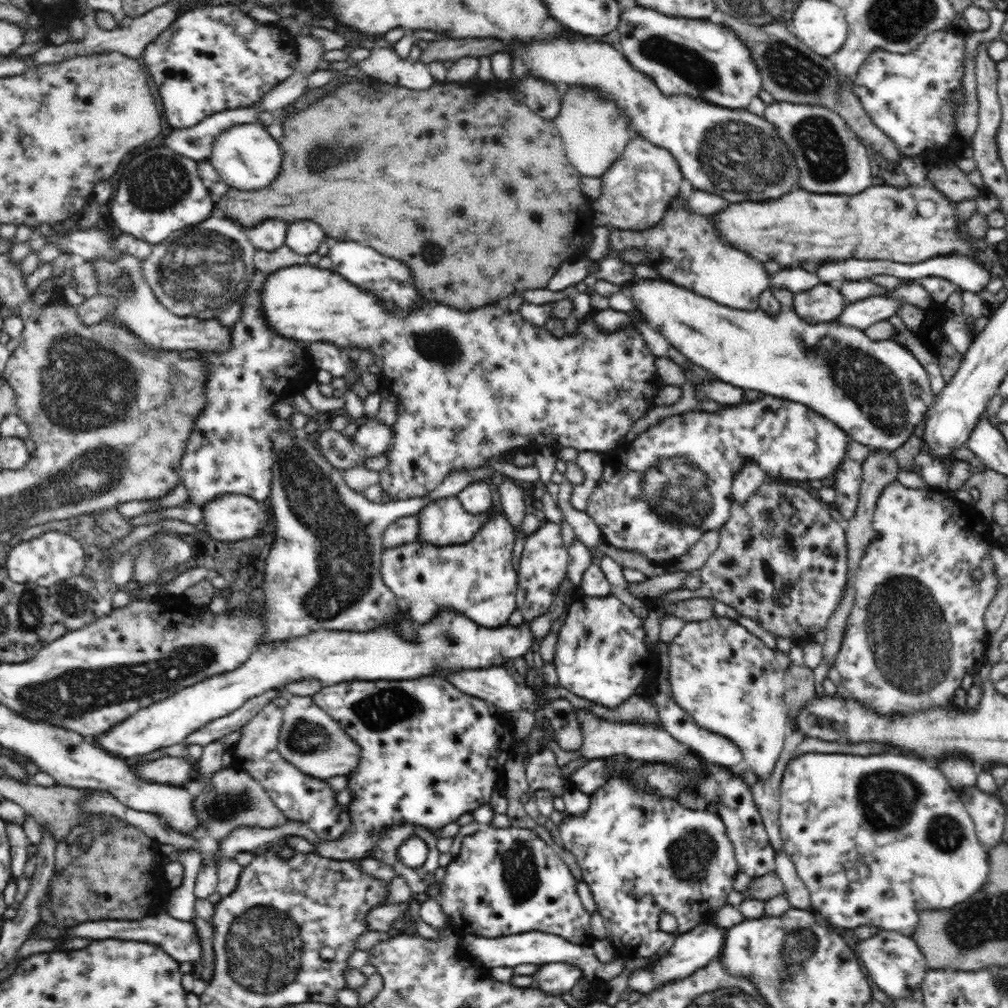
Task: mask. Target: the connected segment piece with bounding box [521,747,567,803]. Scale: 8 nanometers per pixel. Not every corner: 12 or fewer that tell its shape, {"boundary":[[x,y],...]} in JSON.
{"boundary":[[551,749],[536,751],[525,767],[530,790],[523,803],[537,790],[561,797],[567,789]]}

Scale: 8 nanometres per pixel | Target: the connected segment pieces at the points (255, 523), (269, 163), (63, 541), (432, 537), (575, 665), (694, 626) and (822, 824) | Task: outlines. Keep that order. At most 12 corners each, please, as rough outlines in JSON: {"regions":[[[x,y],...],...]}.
{"regions":[[[242,493],[201,508],[200,529],[225,543],[254,538],[269,507]],[[242,124],[214,140],[209,163],[231,188],[259,192],[281,169],[265,127]],[[50,530],[6,556],[10,580],[52,586],[82,574],[83,546]],[[457,496],[417,512],[417,539],[434,546],[468,542],[492,515],[470,514]],[[616,596],[564,613],[553,663],[573,700],[623,706],[659,669]],[[736,620],[666,644],[672,697],[767,779],[790,727],[776,650]],[[802,753],[784,852],[836,928],[911,936],[990,866],[928,762]]]}

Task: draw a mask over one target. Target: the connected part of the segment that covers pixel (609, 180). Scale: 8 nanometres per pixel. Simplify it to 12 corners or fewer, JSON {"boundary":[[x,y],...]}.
{"boundary":[[639,134],[601,176],[594,226],[646,230],[678,197],[674,155]]}

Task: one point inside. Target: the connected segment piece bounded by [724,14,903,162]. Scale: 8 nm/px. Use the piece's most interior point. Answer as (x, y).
(791, 72)

